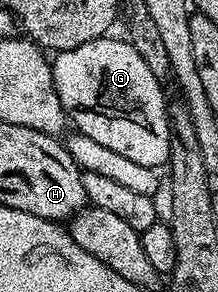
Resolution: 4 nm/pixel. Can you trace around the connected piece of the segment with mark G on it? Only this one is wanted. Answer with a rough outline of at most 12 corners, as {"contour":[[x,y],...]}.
{"contour":[[127,39],[55,53],[60,105],[138,166],[172,155],[161,81]]}

